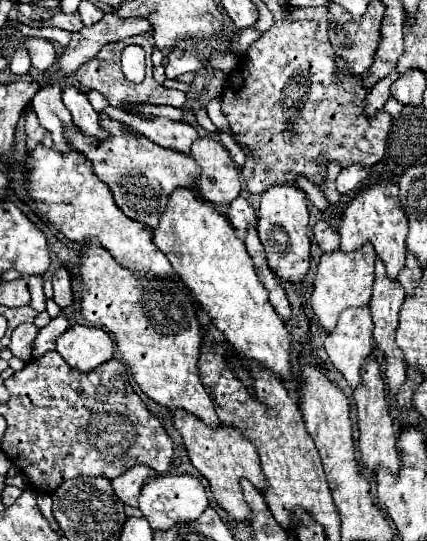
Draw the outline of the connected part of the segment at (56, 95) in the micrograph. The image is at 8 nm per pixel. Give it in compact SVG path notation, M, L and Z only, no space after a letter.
M52 82L42 84L32 98L32 108L38 114L40 124L52 134L54 148L58 152L70 152L70 144L66 144L62 134L62 126L70 124L72 116L62 102L62 86Z

